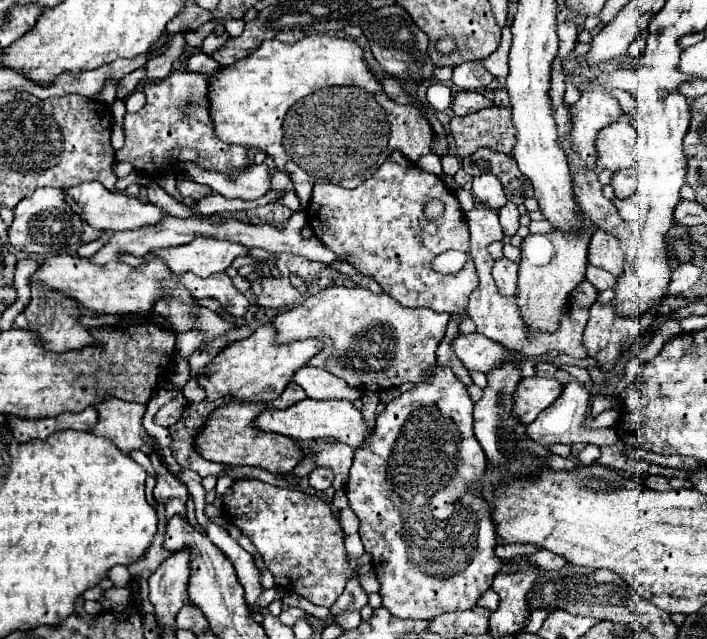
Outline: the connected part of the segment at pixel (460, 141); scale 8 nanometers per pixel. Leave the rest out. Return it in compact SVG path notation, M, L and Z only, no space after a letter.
M485 108L469 116L455 116L451 120L451 134L461 158L487 146L495 152L511 154L515 144L515 128L511 124L509 108Z

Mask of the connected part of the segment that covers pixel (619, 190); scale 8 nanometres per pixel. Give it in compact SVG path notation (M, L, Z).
M619 170L615 172L615 176L613 176L613 180L611 180L611 186L613 186L617 198L631 196L629 192L633 192L633 190L629 190L629 188L633 188L633 184L629 184L629 176L631 176L631 174L623 174L623 176L619 176Z

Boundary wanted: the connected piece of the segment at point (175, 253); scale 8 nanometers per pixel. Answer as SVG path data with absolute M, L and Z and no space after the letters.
M199 236L189 244L181 244L175 248L173 246L161 248L151 254L163 256L167 266L175 274L193 272L201 278L207 278L215 272L225 272L235 258L247 256L247 246L243 246L239 242Z

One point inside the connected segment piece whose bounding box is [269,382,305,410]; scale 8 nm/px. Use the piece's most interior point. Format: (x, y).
(293, 393)

